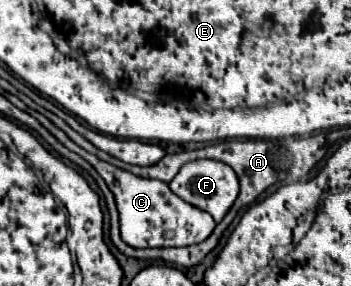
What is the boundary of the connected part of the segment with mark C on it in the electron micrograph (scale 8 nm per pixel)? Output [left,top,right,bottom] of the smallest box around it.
[39,116,215,248]

